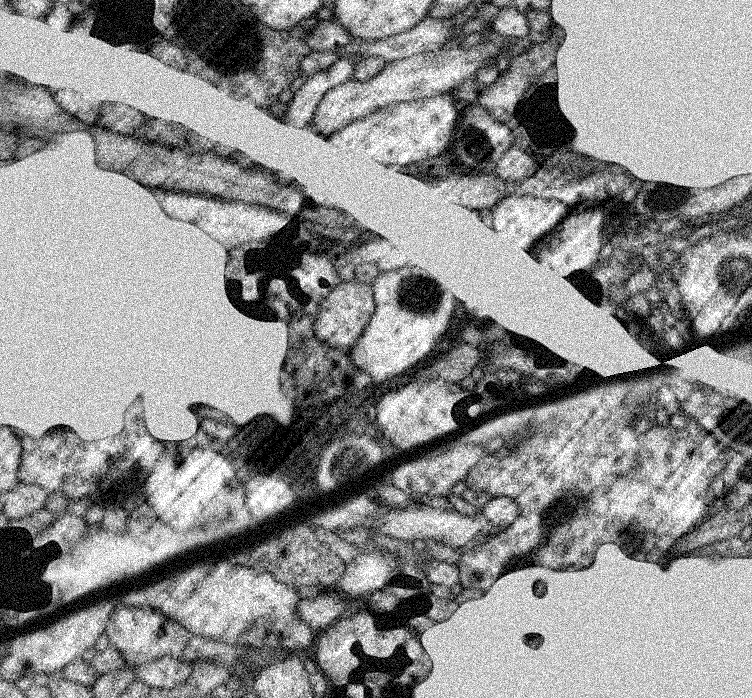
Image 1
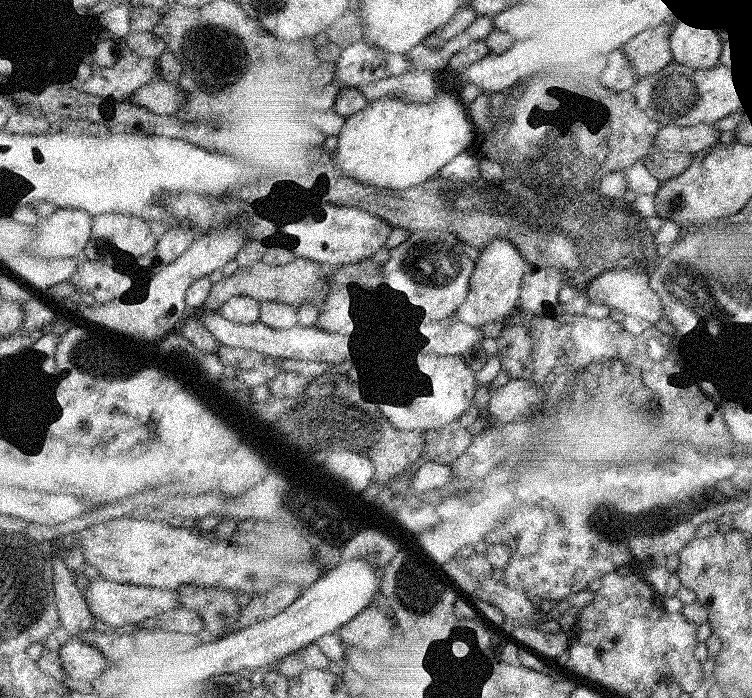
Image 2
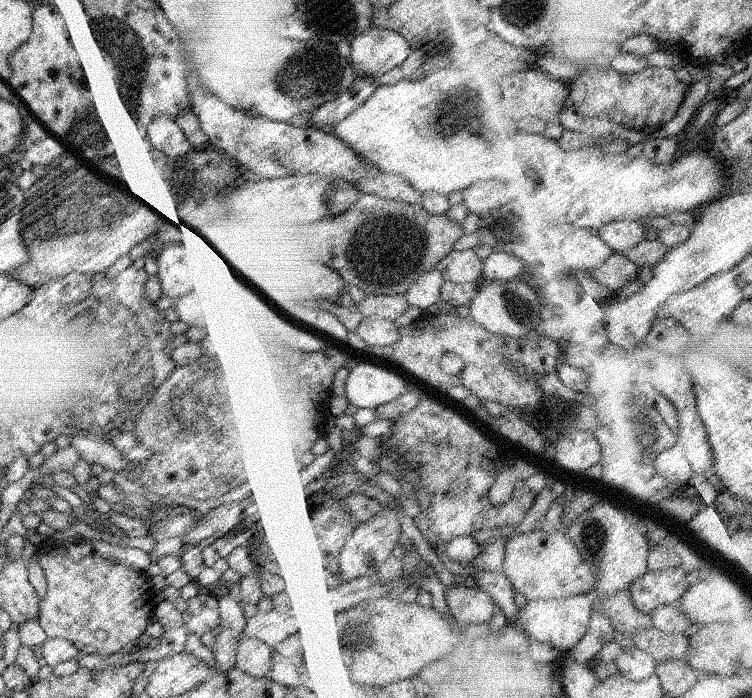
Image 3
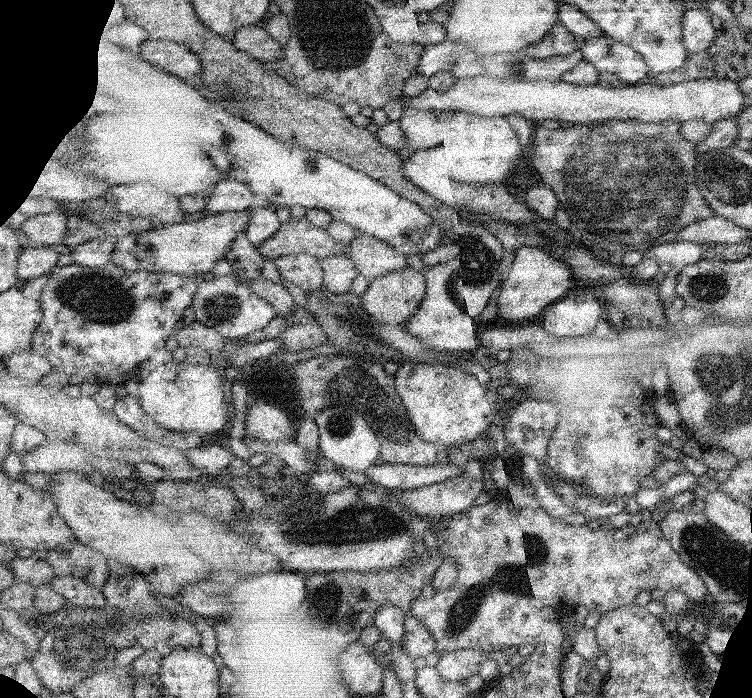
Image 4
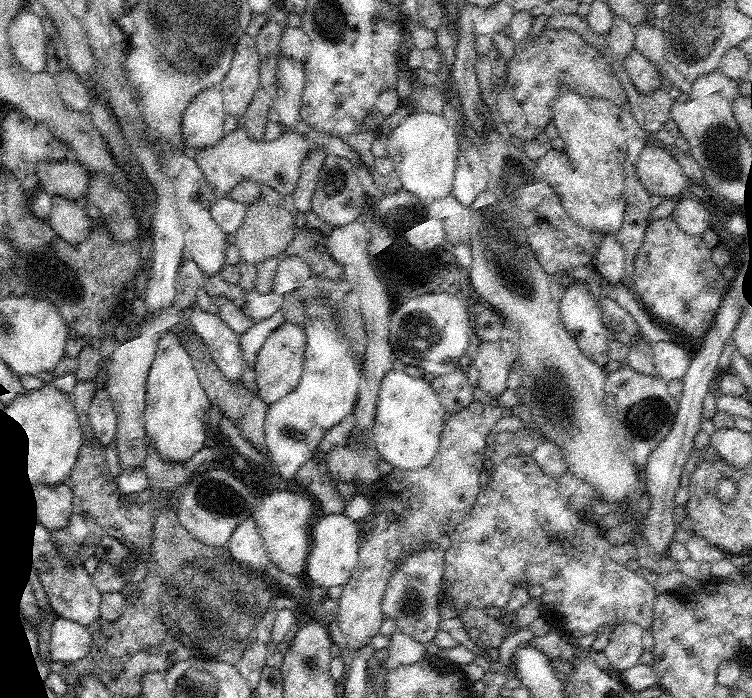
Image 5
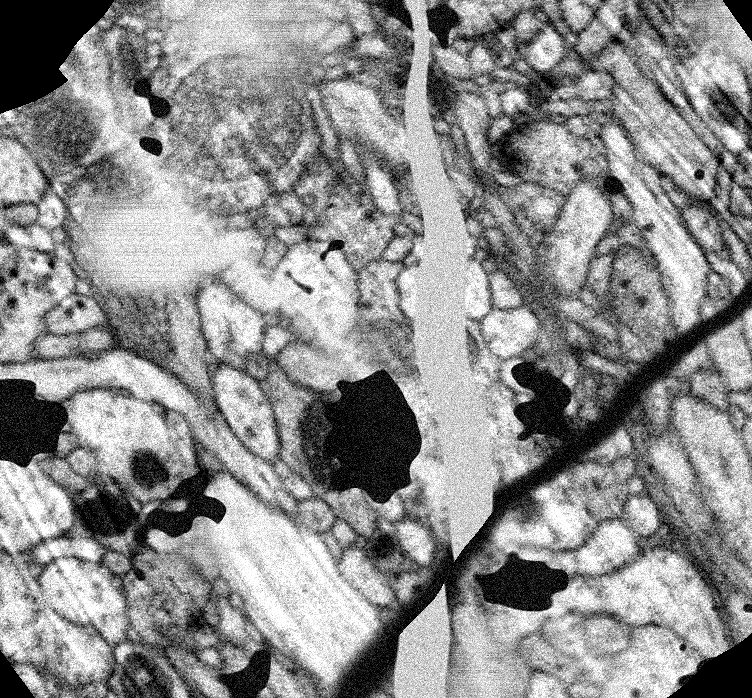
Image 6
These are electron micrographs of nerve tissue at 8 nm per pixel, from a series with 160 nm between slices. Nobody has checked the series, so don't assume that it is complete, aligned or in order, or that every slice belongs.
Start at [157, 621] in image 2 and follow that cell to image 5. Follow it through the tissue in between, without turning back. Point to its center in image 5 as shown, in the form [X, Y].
[546, 65]

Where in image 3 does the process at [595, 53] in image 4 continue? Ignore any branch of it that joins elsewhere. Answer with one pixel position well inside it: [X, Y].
[186, 5]

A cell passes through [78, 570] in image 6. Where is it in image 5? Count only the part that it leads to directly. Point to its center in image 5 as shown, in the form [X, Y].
[30, 335]

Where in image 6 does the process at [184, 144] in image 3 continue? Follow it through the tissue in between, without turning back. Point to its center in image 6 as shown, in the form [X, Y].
[76, 312]

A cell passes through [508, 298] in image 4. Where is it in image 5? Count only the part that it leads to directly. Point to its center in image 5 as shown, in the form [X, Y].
[283, 518]

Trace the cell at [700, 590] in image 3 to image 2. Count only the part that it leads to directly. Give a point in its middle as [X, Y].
[84, 662]

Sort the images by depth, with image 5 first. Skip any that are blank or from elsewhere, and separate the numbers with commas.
5, 1, 4, 2, 6, 3

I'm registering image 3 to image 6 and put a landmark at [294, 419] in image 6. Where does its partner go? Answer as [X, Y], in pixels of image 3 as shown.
[359, 237]

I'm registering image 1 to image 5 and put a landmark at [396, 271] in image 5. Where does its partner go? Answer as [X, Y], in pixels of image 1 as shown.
[293, 454]

